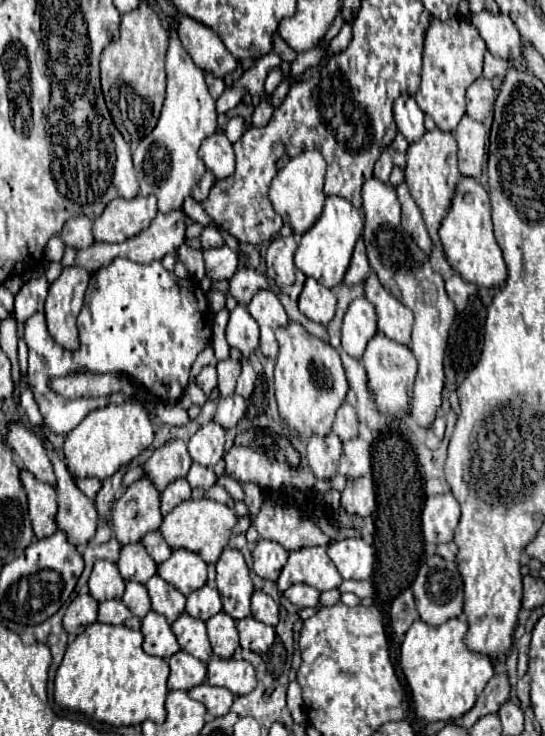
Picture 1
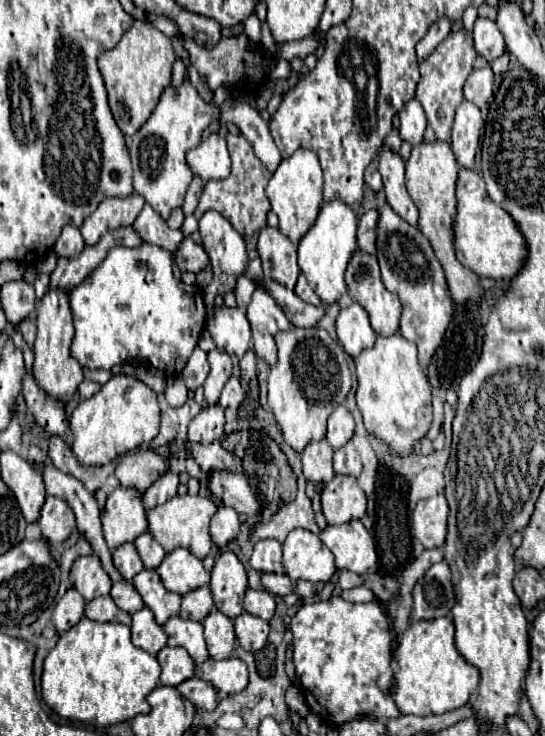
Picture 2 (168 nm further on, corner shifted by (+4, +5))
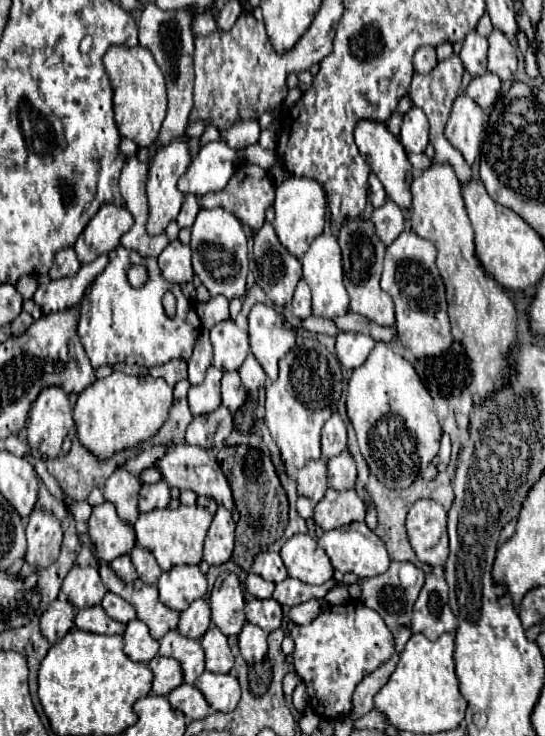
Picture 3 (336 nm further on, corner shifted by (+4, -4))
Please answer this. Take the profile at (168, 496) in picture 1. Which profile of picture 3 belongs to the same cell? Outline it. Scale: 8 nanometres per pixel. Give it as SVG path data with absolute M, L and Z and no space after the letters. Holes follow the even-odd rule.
M159 481L155 485L143 485L143 491L139 493L139 511L147 513L153 509L165 509L171 501L171 487L165 481Z

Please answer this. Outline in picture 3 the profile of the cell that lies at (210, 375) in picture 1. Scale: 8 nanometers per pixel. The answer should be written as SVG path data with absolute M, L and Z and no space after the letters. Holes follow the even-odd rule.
M203 329L197 343L195 343L195 351L189 359L189 383L191 385L199 385L205 379L205 371L211 365L211 341L209 341L209 331Z

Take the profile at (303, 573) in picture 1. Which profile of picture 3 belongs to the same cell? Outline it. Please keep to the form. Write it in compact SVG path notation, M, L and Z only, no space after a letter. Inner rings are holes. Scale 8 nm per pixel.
M293 535L281 549L289 577L309 585L323 585L333 577L333 565L311 535Z

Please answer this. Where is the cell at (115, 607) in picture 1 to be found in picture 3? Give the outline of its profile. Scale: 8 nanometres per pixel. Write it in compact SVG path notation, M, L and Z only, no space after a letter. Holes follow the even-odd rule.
M101 605L77 611L75 625L77 625L77 629L83 629L83 631L106 635L122 635L126 627L124 624L111 619Z

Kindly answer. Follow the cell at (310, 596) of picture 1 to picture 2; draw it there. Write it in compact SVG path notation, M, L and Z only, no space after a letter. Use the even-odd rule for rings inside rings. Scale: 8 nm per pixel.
M263 574L261 576L261 584L265 586L267 592L273 592L277 596L291 594L291 588L293 588L287 574Z

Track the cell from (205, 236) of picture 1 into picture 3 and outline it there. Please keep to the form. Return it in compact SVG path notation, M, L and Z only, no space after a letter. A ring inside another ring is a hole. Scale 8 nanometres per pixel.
M201 209L191 227L193 269L211 297L223 295L227 299L243 297L247 285L247 237L235 215L223 209Z

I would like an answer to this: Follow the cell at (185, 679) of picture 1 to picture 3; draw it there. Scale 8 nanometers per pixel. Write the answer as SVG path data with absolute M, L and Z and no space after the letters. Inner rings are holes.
M153 657L149 661L149 669L153 671L153 693L169 695L183 683L183 669L177 659L171 657Z

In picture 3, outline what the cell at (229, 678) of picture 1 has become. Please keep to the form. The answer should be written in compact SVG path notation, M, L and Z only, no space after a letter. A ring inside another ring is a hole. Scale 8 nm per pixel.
M205 671L197 681L195 687L205 695L211 709L215 711L233 711L241 699L239 681L231 673L211 673Z

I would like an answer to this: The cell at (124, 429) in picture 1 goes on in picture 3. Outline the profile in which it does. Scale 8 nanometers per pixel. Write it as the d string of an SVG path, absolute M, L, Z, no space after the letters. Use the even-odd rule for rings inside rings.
M115 371L109 377L97 379L91 387L87 387L87 391L83 391L83 395L79 395L73 421L81 445L89 449L99 461L107 461L115 453L133 449L135 445L153 437L167 421L171 405L173 389L163 379L133 377Z

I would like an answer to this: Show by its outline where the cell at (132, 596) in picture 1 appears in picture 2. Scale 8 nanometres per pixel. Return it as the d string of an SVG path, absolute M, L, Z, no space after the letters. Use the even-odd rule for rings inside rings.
M117 582L117 584L113 584L113 588L111 588L111 598L113 598L113 602L121 608L121 610L125 610L125 612L129 612L129 614L135 614L137 610L141 610L145 604L143 604L143 600L141 600L141 596L139 596L139 592L133 588L133 584L129 584L129 582Z

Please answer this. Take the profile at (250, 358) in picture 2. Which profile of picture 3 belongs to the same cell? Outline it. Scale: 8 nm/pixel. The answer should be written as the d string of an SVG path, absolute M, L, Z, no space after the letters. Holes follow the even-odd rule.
M253 353L247 355L247 359L243 361L243 365L239 367L239 375L241 375L241 381L245 385L247 391L253 391L253 389L259 389L261 385L265 385L265 371L263 367L259 365L259 361L253 357Z

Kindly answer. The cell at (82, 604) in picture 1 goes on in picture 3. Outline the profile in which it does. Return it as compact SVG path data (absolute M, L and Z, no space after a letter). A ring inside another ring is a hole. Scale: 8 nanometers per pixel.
M59 597L51 603L51 607L41 617L41 631L49 643L57 643L75 627L75 607Z

